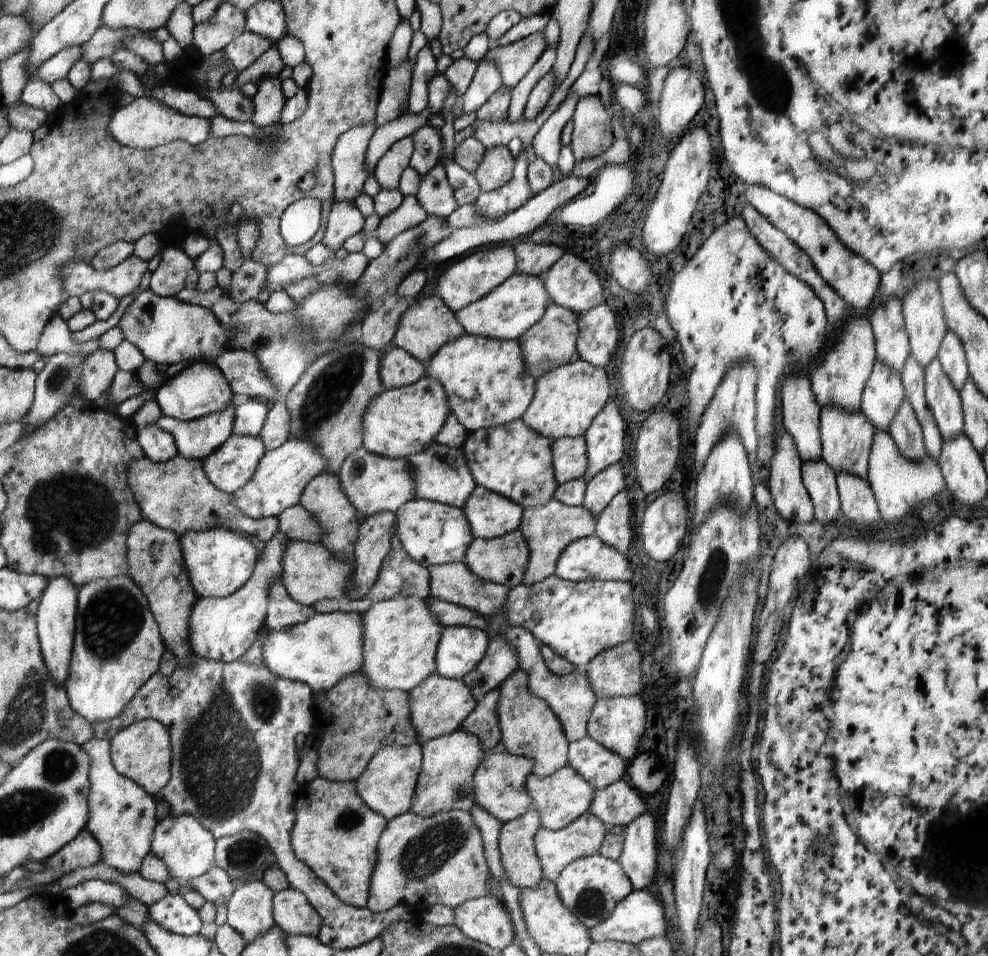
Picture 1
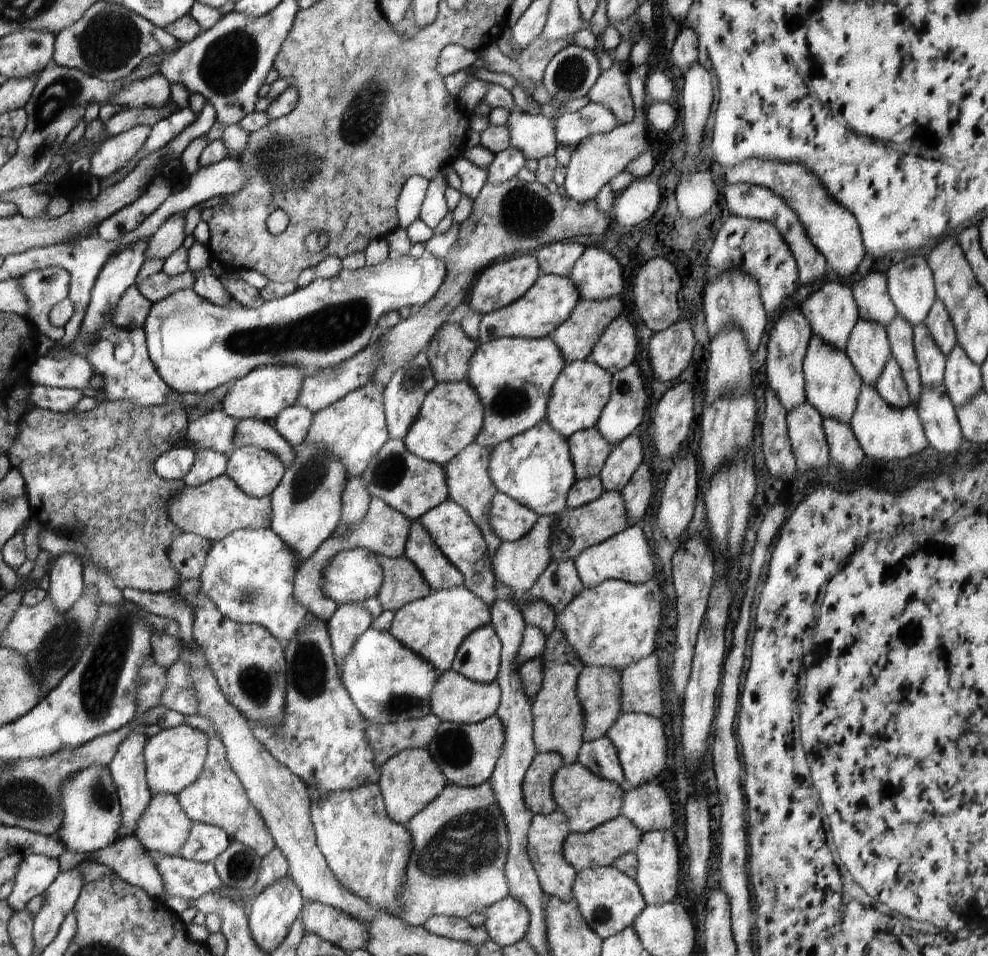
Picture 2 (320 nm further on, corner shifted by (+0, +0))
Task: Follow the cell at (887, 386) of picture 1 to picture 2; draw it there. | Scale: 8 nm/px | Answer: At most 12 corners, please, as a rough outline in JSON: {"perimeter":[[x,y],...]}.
{"perimeter":[[860,318],[845,351],[873,387],[892,357],[885,326]]}

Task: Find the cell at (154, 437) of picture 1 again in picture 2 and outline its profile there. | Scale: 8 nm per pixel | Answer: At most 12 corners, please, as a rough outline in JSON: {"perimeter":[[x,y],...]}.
{"perimeter":[[174,448],[156,459],[164,480],[182,481],[194,467],[192,448]]}

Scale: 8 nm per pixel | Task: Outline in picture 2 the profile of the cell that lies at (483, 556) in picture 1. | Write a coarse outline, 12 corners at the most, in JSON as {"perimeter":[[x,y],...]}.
{"perimeter":[[555,515],[503,541],[491,568],[514,593],[525,593],[550,566]]}

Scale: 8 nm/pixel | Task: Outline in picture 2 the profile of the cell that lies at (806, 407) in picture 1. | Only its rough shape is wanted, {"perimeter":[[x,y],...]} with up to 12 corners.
{"perimeter":[[800,307],[768,334],[767,388],[787,412],[805,400],[811,339]]}

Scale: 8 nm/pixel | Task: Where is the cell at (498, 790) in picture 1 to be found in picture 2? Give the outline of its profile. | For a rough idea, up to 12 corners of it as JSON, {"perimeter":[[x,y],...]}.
{"perimeter":[[538,753],[523,780],[534,815],[559,810],[554,799],[556,753]]}

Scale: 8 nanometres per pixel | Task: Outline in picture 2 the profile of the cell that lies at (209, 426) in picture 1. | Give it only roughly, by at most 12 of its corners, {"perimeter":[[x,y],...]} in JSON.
{"perimeter":[[196,449],[182,480],[199,487],[226,472],[228,454]]}

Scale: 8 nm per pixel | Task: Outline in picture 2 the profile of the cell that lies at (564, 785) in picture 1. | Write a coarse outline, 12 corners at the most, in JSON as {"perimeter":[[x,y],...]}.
{"perimeter":[[576,762],[556,771],[554,799],[571,833],[623,812],[625,786]]}

